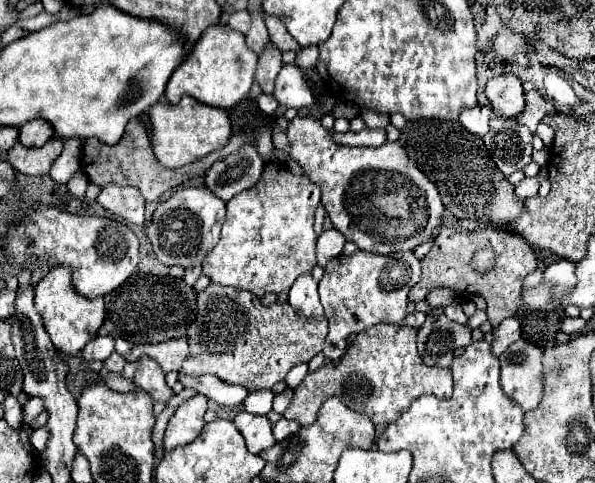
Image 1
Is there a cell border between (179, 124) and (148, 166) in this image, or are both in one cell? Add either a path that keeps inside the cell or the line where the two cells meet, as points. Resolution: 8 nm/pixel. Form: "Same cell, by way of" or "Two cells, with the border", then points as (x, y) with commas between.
Two cells, with the border (149, 134), (151, 148), (153, 148), (153, 152), (161, 166), (165, 168), (181, 168), (181, 166), (192, 164), (205, 156)

